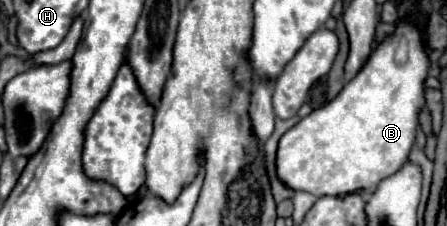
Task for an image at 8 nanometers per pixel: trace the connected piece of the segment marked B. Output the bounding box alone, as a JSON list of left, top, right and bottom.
[275,20,427,196]

